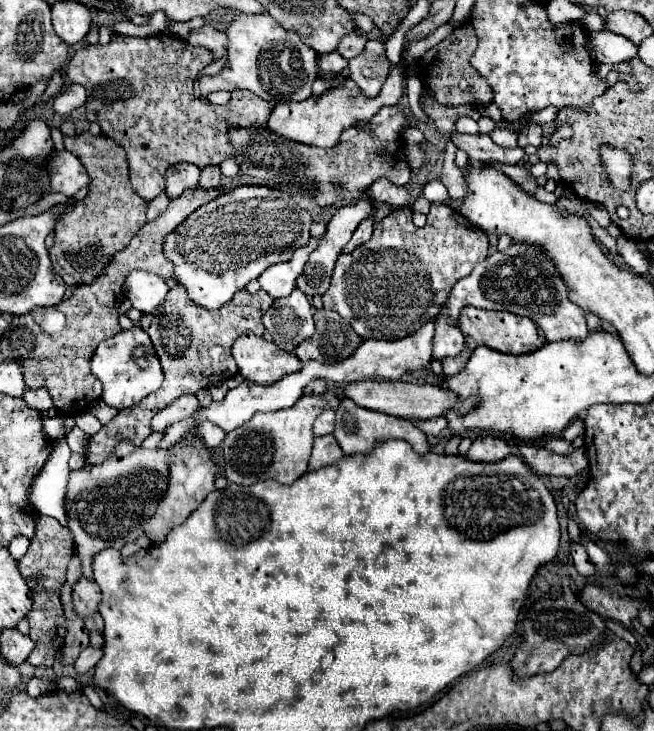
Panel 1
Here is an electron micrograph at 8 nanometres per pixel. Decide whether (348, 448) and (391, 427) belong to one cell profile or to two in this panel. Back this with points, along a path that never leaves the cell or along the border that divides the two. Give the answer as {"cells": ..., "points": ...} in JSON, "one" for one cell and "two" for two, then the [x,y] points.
{"cells":"one","points":[[362,443],[370,439]]}

